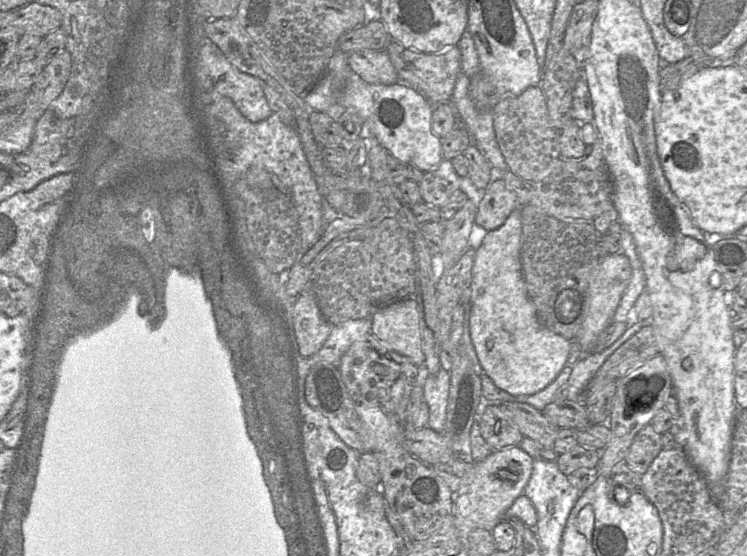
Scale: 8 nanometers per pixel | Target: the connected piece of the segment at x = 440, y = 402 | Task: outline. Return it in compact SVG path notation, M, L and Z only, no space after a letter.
M440 368L435 374L421 379L423 398L429 408L428 428L443 433L446 422L446 411L450 391L450 374Z

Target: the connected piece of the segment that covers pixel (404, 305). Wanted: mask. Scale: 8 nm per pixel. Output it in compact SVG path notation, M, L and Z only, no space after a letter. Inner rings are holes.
M415 298L395 300L372 313L372 333L392 350L424 366L421 308Z

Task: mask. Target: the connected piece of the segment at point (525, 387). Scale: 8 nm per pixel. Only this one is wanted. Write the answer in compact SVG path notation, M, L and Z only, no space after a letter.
M521 208L498 229L488 231L476 250L470 291L470 335L484 372L497 387L513 396L532 395L548 386L567 364L571 341L550 331L538 320L528 297L521 264Z

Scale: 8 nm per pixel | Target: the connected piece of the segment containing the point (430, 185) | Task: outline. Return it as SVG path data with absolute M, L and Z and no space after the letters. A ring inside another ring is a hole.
M442 160L437 168L424 173L418 183L422 202L443 207L451 195L460 189L461 177L456 173L451 160Z

